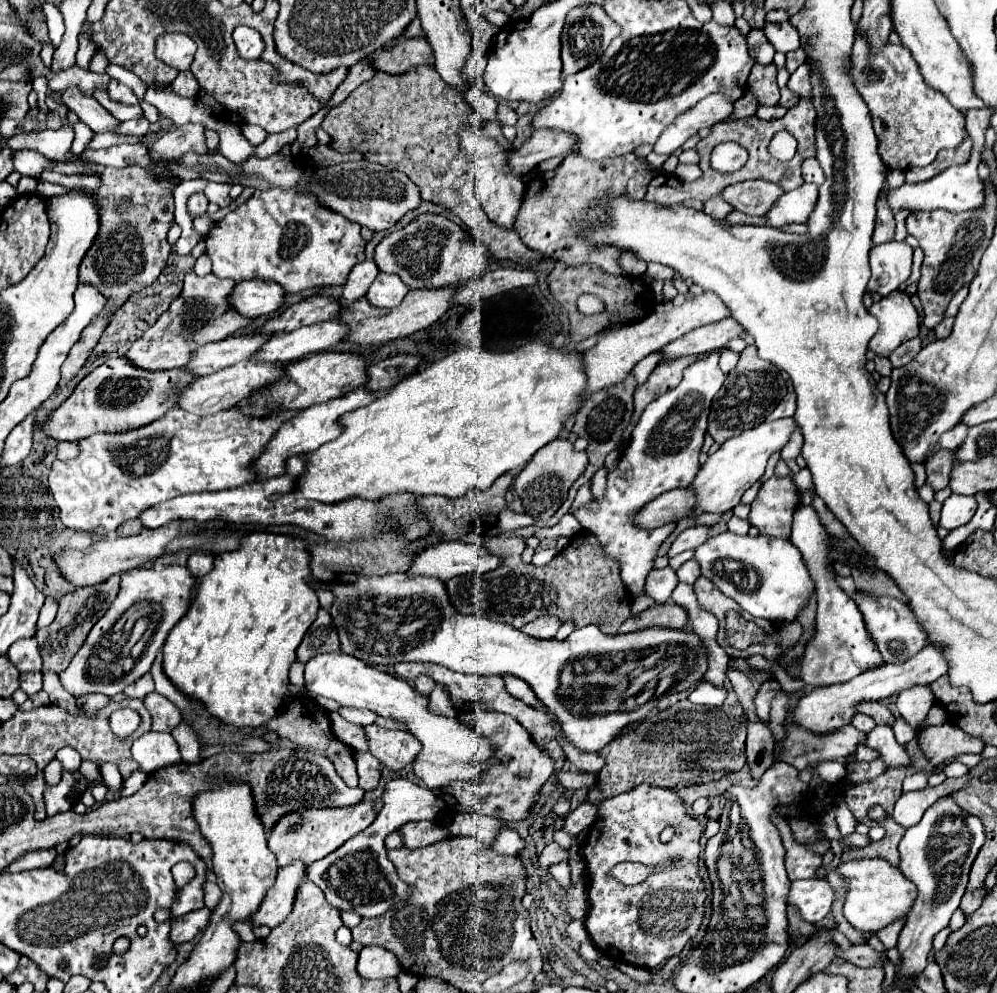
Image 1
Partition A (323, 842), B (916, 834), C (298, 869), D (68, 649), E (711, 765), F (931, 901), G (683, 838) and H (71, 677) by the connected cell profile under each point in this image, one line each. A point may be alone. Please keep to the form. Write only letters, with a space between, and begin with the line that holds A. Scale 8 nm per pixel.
A
B F
C
D
E
G
H

